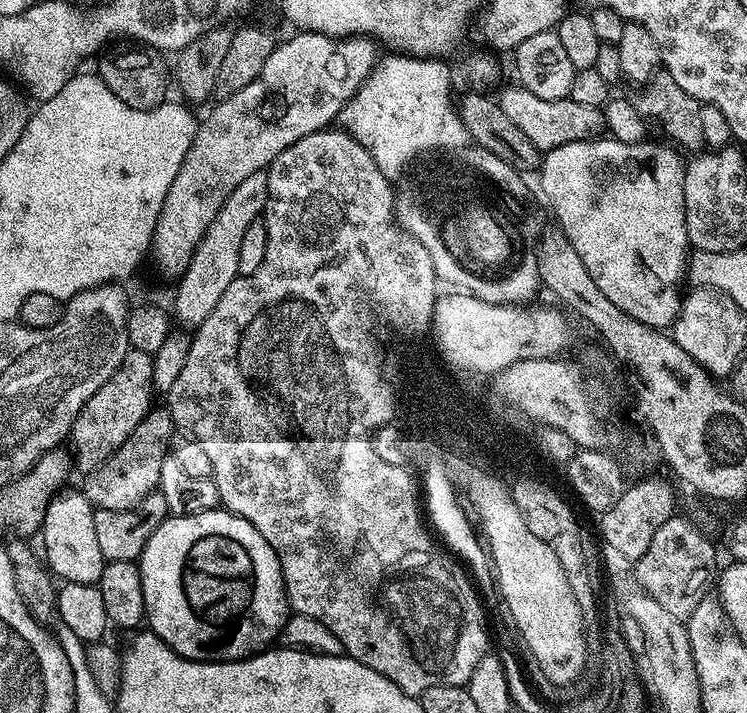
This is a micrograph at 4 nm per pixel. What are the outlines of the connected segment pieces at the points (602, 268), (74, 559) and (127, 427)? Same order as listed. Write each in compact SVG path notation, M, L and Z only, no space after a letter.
M611 138L570 142L543 153L538 177L540 188L560 223L559 231L574 246L578 258L582 258L582 266L594 278L598 290L618 310L626 310L630 318L651 328L668 330L680 313L682 292L676 287L685 283L690 255L684 209L686 164L683 159L680 161L681 153L675 147L648 143L627 144Z
M79 491L57 493L46 510L46 518L40 531L40 539L44 544L44 558L51 573L65 583L83 584L99 583L105 558L95 535L93 514L95 509L83 493Z
M130 350L126 358L114 370L114 374L82 406L82 410L77 414L75 422L72 424L70 441L76 450L74 451L74 464L77 469L81 468L81 473L92 472L106 458L110 458L134 434L134 426L146 418L146 414L153 407L154 389L152 385L152 362L153 357L147 352Z

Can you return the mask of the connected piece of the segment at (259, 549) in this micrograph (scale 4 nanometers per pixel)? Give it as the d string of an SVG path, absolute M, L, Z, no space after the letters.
M227 510L199 512L189 516L169 515L168 519L162 522L162 526L158 526L158 530L154 530L154 534L150 534L150 542L146 542L146 550L141 554L138 563L142 574L142 594L144 595L144 615L147 627L155 636L162 638L162 642L166 642L166 646L170 646L178 655L185 656L187 660L209 662L243 660L265 651L273 643L271 640L275 636L277 639L284 631L284 623L288 621L290 609L276 551L270 546L270 542L266 542L266 538L262 538L262 534L258 534L258 530L254 530L254 526L246 518L236 516Z

